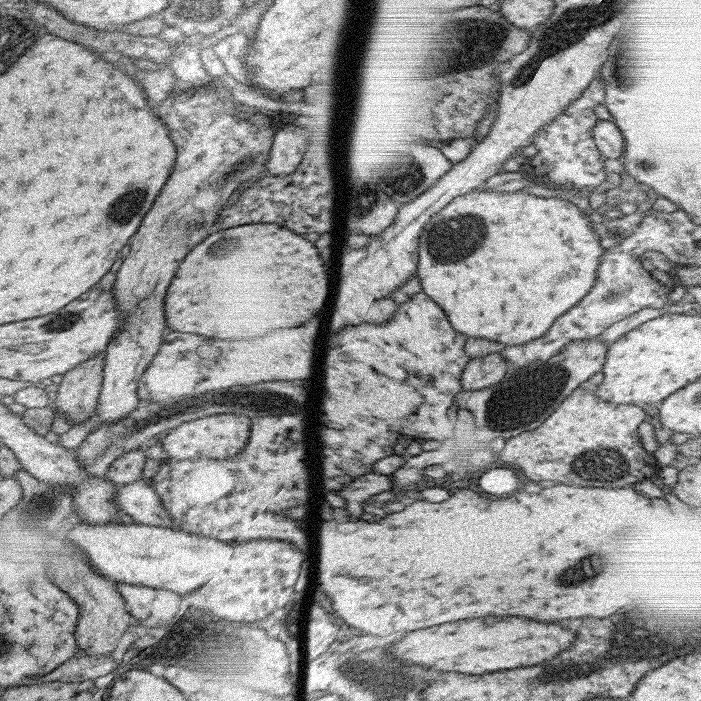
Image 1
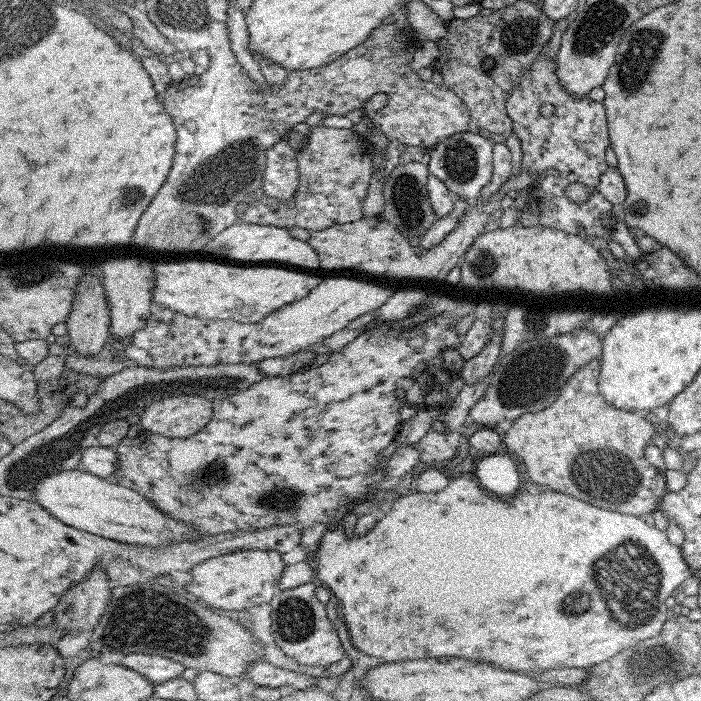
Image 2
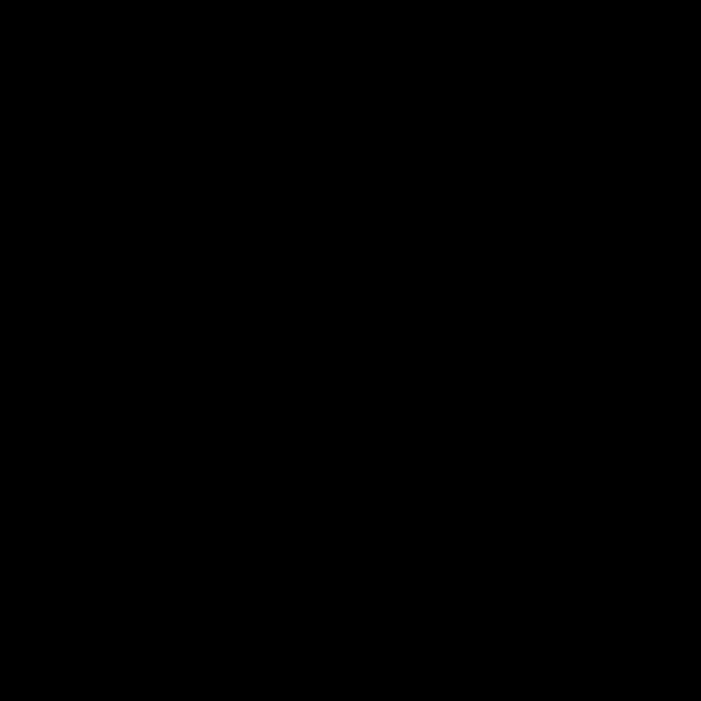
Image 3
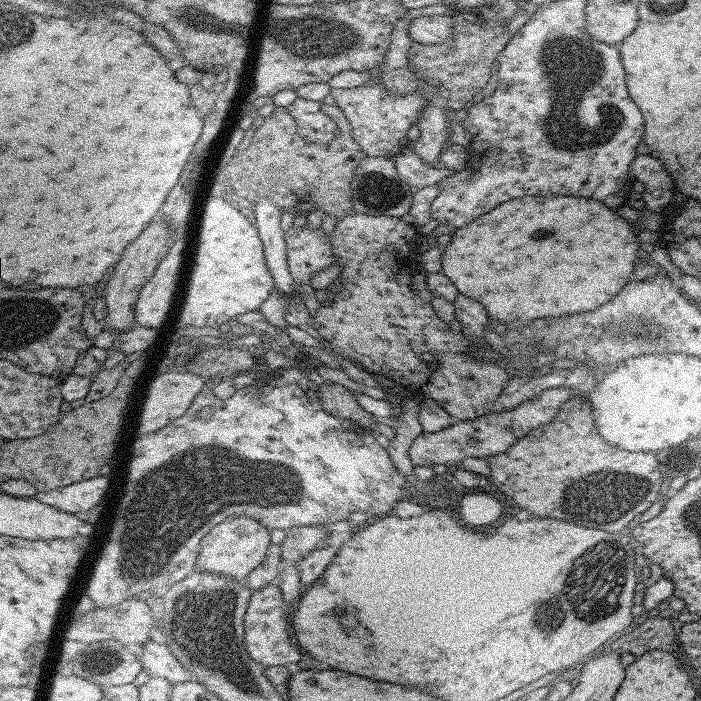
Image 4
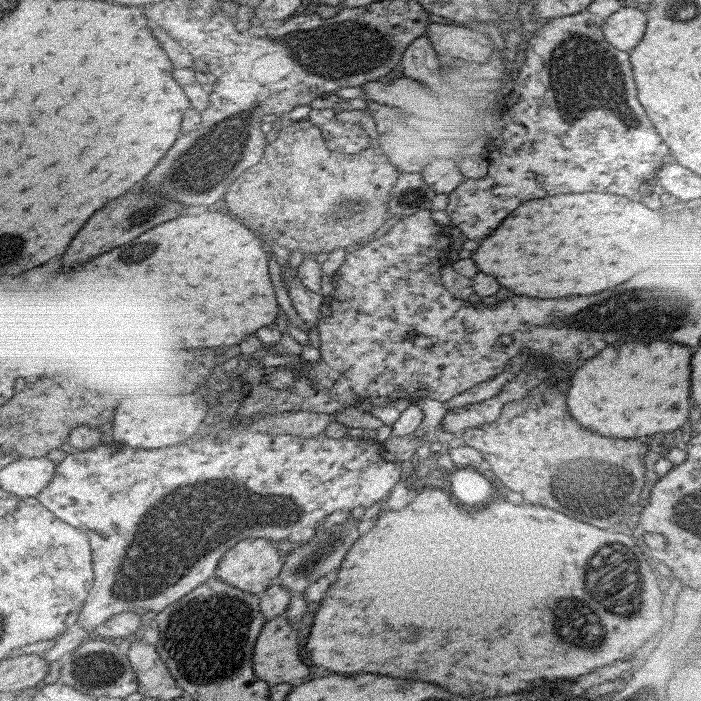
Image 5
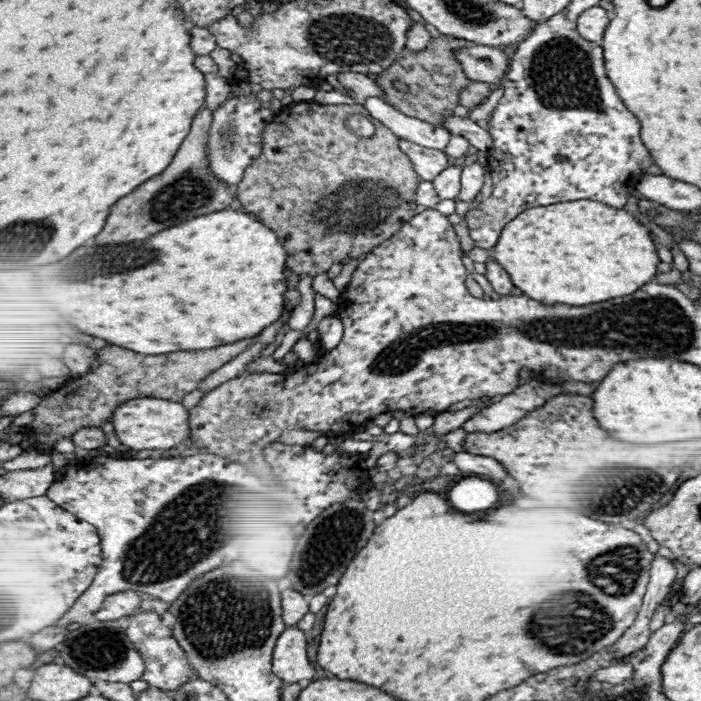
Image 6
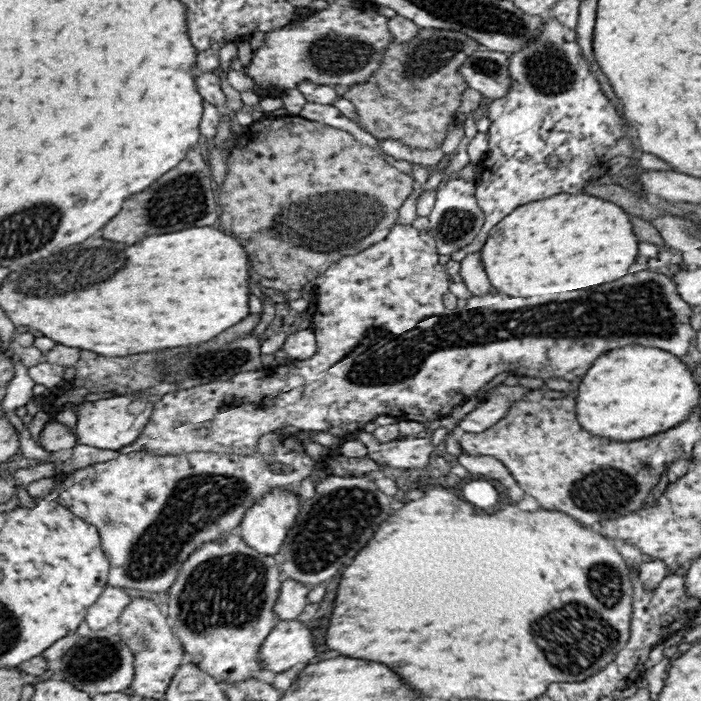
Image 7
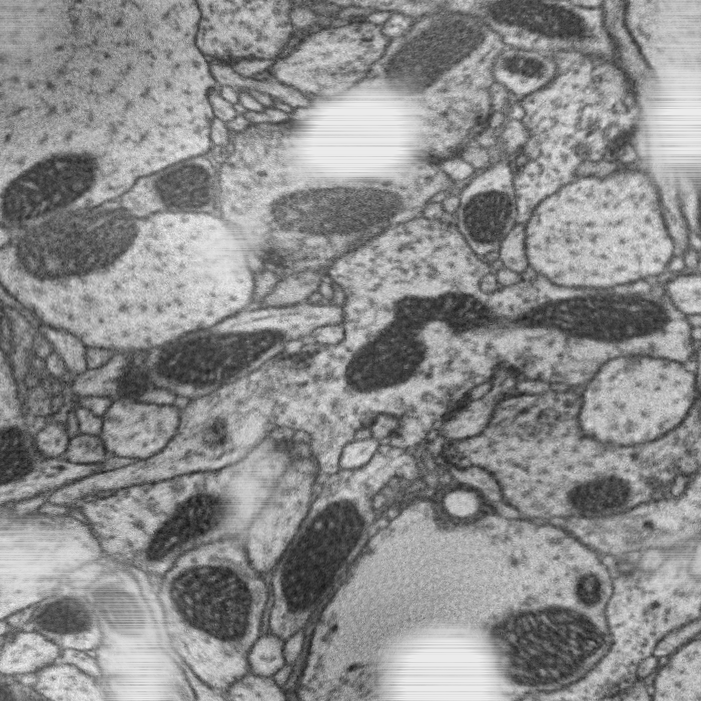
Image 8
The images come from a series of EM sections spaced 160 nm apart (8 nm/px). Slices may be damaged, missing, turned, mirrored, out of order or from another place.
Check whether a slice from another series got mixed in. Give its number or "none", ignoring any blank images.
none

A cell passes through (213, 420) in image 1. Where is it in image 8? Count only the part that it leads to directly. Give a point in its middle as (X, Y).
(135, 432)

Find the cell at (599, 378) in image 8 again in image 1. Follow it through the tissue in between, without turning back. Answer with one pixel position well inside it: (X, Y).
(652, 361)

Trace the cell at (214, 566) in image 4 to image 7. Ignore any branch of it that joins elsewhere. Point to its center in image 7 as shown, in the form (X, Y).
(267, 525)

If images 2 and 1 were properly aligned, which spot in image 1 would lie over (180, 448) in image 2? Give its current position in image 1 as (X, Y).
(202, 470)

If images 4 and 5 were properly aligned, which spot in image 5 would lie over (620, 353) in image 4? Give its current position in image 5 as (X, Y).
(615, 334)

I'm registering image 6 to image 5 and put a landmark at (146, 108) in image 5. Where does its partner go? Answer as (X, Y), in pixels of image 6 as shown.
(153, 97)

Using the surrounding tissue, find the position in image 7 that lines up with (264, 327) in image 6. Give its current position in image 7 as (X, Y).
(241, 331)

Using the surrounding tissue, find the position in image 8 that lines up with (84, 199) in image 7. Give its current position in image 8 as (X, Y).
(97, 173)

